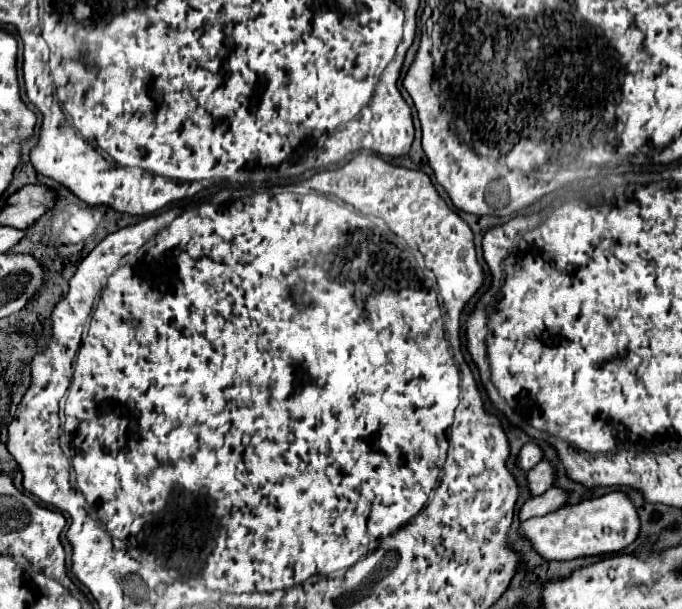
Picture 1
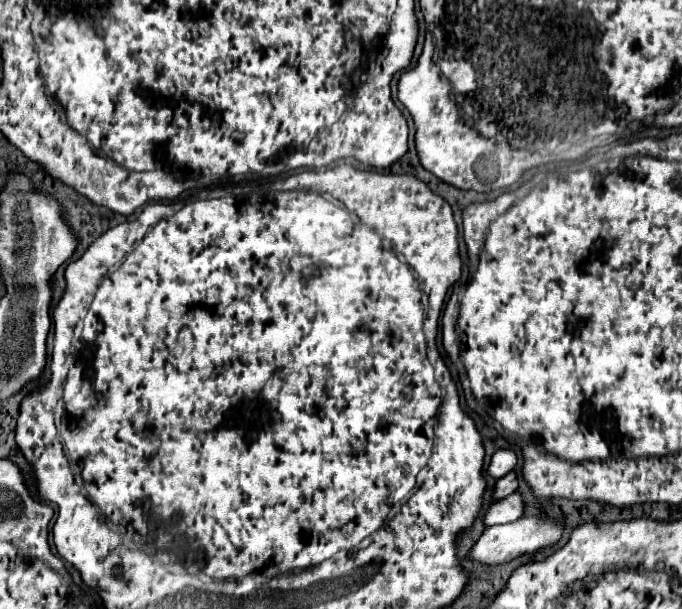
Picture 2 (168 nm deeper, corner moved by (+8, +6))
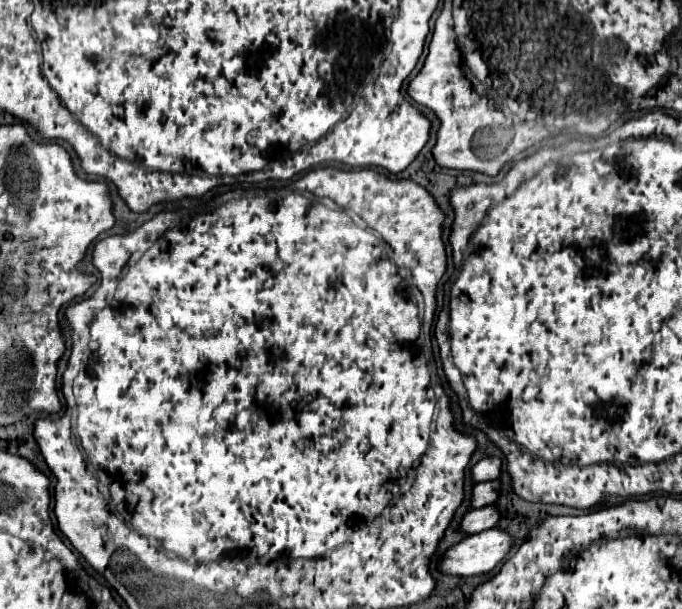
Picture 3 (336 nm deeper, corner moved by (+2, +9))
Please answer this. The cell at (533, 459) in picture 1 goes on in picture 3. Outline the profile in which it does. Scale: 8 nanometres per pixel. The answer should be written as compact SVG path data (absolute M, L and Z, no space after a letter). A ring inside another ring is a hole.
M484 457L482 461L478 461L472 467L472 477L476 483L480 481L494 481L500 477L500 469L502 469L502 459L498 457Z

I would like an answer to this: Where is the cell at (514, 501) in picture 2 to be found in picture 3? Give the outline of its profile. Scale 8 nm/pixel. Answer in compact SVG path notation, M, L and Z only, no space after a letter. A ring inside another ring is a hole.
M488 505L488 507L482 507L482 509L472 509L462 519L462 531L474 535L474 533L486 531L490 527L496 527L500 519L502 519L502 511L500 511L498 505Z

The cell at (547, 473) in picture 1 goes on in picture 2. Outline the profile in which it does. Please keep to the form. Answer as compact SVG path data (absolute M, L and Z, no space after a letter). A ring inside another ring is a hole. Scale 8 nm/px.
M510 472L510 474L506 474L504 478L496 480L496 486L494 486L494 494L492 494L492 498L494 498L494 500L502 500L504 496L512 494L516 488L518 488L518 478L516 478L514 472Z

